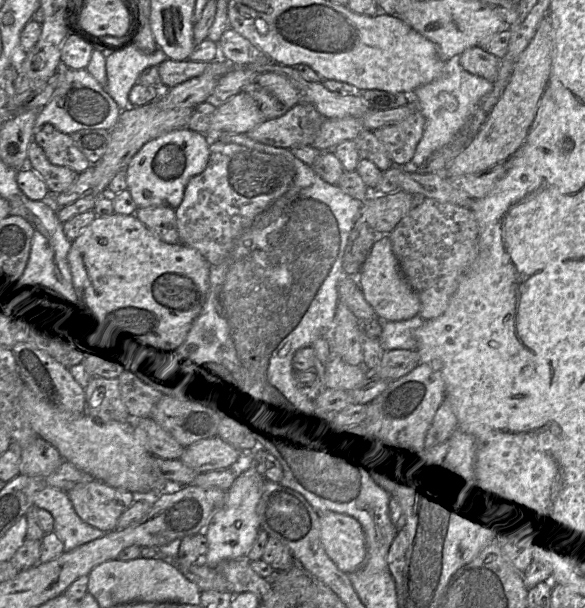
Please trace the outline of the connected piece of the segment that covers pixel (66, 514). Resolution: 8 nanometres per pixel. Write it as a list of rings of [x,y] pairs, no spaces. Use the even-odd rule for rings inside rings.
[[[47,487],[35,494],[34,506],[49,511],[54,518],[54,532],[71,551],[107,533],[84,522],[76,513],[67,492]]]

